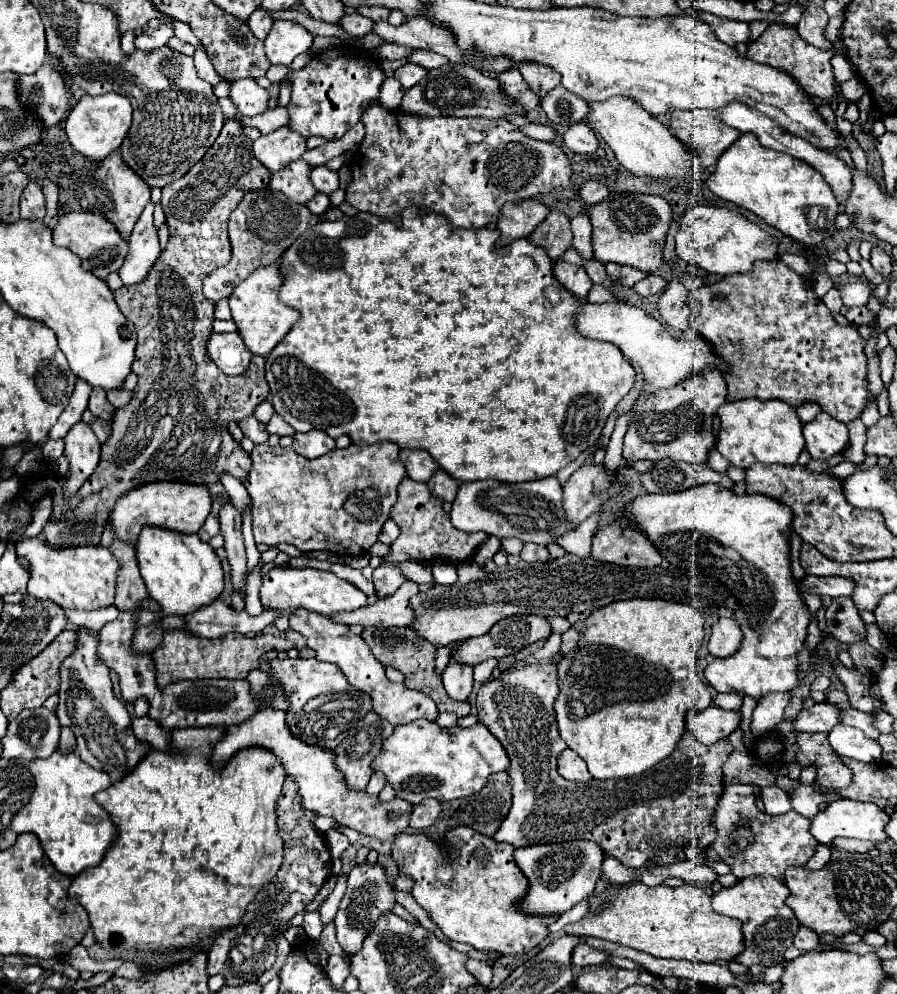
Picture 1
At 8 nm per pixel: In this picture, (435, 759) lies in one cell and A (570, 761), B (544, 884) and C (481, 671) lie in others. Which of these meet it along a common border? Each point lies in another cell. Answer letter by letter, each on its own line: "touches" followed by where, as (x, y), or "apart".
A: apart
B: apart
C: apart

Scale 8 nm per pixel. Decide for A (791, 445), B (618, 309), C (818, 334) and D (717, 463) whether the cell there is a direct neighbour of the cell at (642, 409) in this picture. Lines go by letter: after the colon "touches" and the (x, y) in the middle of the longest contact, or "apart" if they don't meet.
A: touches (720, 405)
B: touches (684, 378)
C: touches (725, 386)
D: touches (709, 453)

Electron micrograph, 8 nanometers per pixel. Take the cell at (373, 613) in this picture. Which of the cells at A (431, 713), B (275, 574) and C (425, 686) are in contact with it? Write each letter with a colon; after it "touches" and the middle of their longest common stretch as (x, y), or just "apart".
A: touches (336, 622)
B: touches (347, 610)
C: touches (384, 626)

